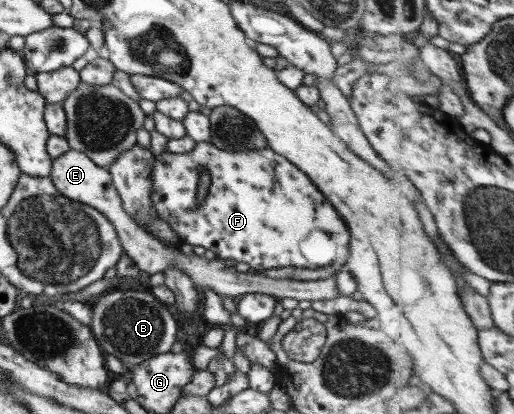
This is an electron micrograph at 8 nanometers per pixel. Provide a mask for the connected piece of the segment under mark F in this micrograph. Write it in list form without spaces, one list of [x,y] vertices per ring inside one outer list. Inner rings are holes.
[[[196,142],[195,147],[186,154],[153,154],[154,164],[151,171],[151,180],[155,189],[151,191],[151,200],[155,206],[156,214],[160,220],[163,220],[183,242],[189,242],[191,246],[203,246],[206,250],[215,252],[219,259],[231,258],[237,262],[245,262],[250,266],[252,272],[261,273],[271,268],[295,267],[308,268],[315,270],[323,267],[341,268],[349,257],[350,236],[345,222],[340,218],[339,212],[325,198],[325,195],[315,186],[315,183],[305,174],[294,166],[288,159],[276,154],[268,147],[263,150],[247,150],[243,152],[226,152],[216,148],[211,142]],[[200,168],[209,171],[211,175],[211,184],[207,190],[201,191],[199,177],[201,177]]]

